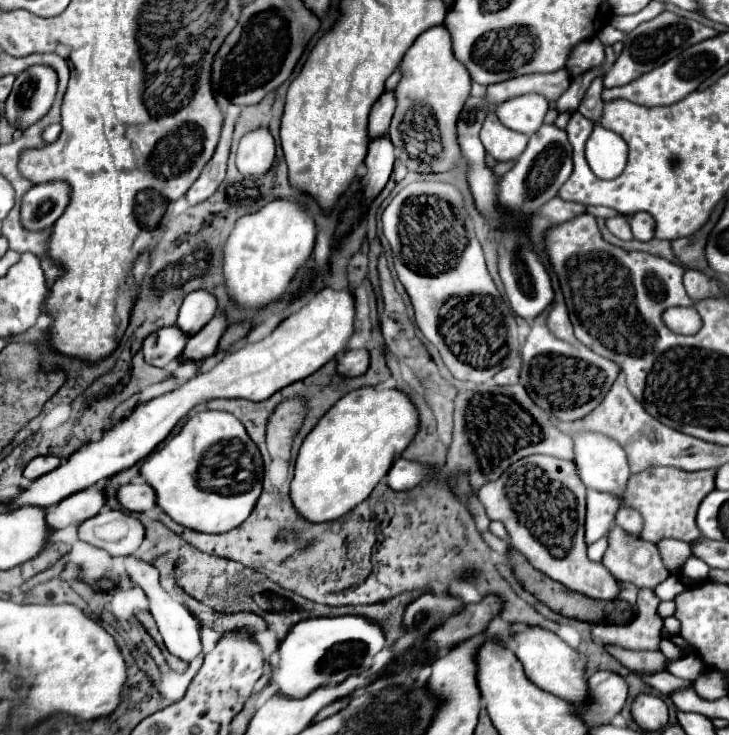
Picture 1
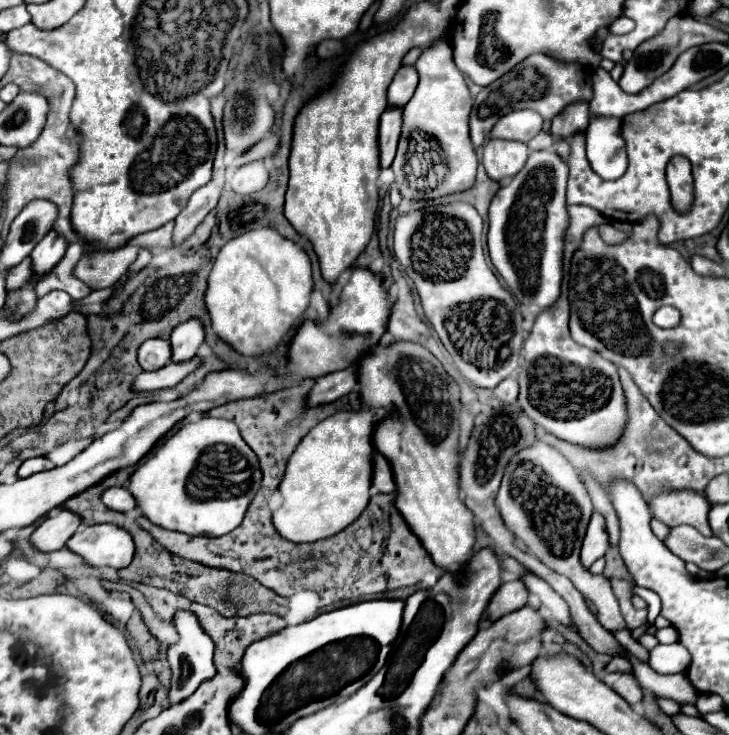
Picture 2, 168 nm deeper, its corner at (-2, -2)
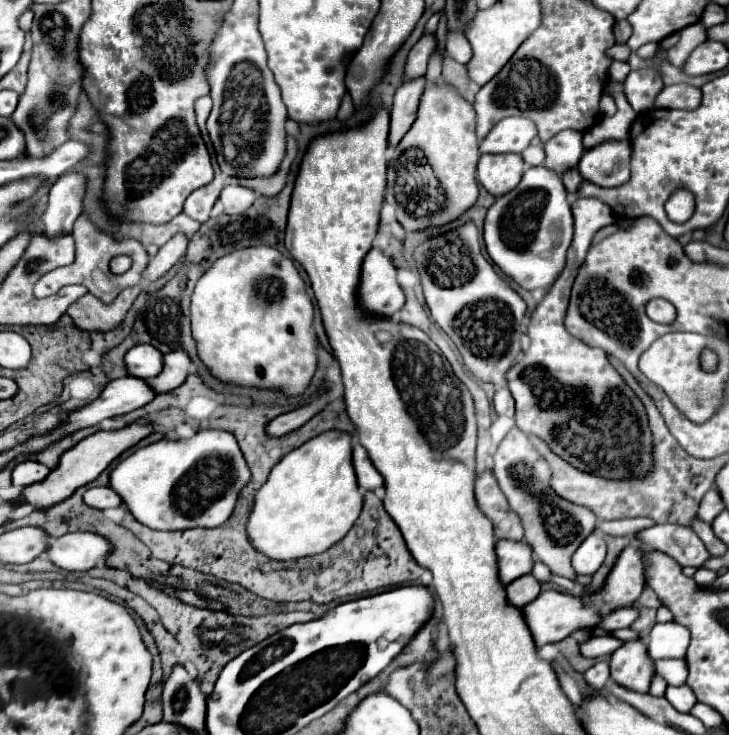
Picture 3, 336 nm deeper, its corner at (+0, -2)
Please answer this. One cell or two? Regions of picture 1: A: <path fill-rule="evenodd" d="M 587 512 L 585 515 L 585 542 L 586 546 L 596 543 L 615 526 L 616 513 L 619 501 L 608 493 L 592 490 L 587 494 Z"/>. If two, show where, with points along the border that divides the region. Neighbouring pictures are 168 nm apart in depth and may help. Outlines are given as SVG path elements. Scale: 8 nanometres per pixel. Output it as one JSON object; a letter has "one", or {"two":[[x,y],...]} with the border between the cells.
{"A":"one"}

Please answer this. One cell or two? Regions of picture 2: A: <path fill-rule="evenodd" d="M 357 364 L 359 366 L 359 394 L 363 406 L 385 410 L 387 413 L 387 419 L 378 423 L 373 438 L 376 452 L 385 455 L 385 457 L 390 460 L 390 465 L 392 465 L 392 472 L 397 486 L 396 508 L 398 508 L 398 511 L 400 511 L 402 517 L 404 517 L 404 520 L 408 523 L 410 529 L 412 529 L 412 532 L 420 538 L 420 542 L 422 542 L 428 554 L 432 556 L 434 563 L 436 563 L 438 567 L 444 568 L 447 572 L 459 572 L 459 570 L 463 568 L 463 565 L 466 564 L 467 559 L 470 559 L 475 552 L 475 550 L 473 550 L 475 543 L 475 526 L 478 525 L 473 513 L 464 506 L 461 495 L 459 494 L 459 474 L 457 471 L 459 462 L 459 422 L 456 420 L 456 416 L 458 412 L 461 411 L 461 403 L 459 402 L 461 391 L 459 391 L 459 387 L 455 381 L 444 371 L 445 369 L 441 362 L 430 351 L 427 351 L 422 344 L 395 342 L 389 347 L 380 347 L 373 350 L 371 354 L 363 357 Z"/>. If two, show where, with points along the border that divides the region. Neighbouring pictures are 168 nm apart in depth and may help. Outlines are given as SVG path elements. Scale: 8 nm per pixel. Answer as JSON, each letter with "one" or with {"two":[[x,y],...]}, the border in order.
{"A":"one"}

